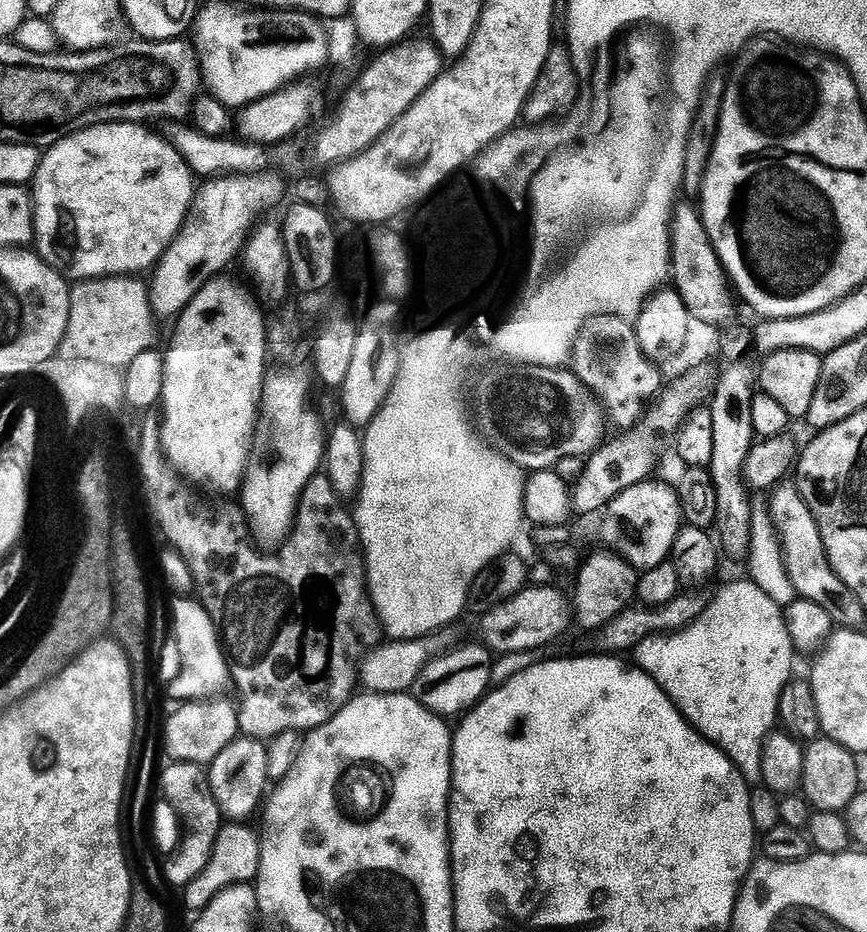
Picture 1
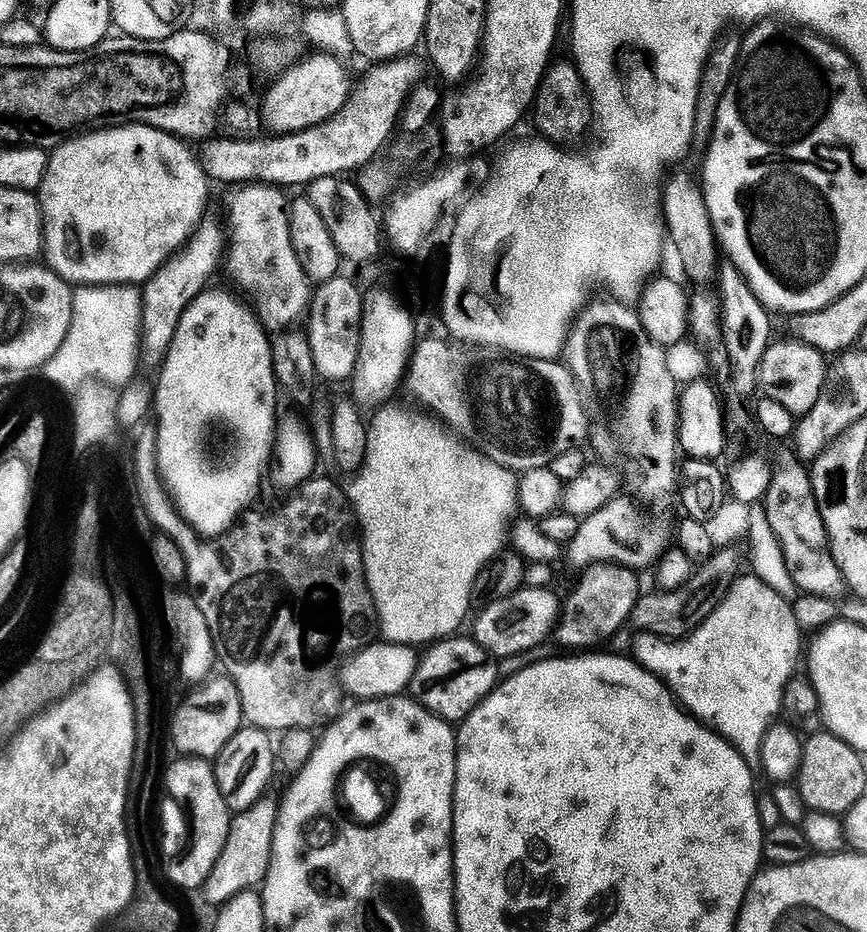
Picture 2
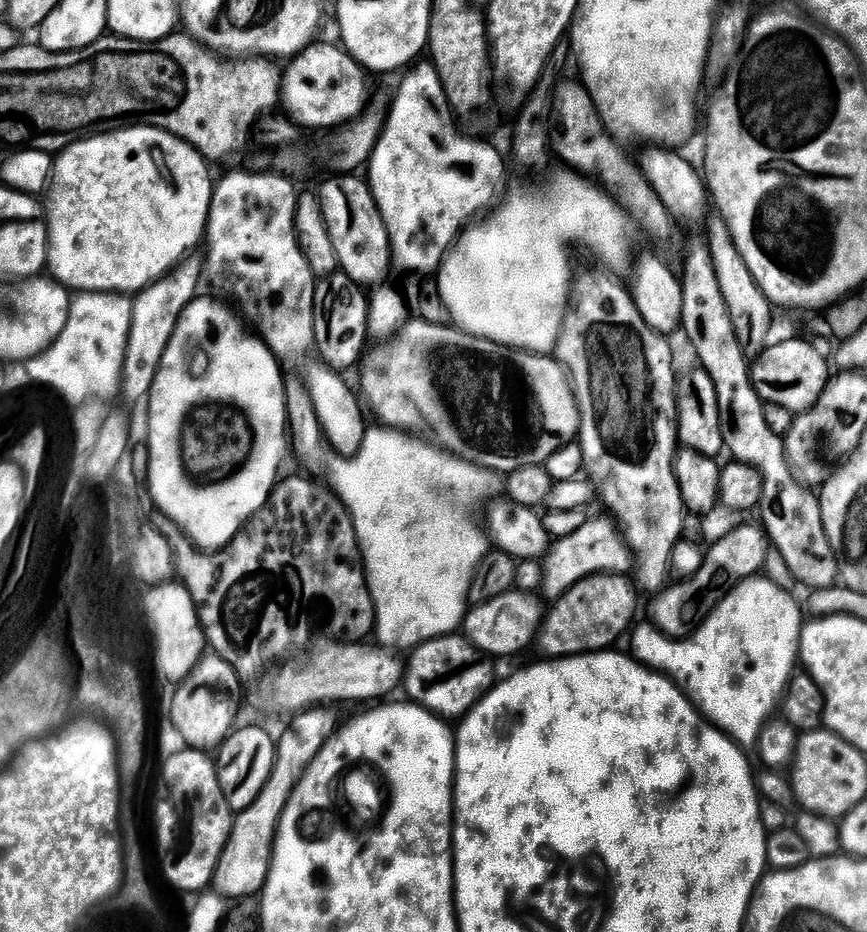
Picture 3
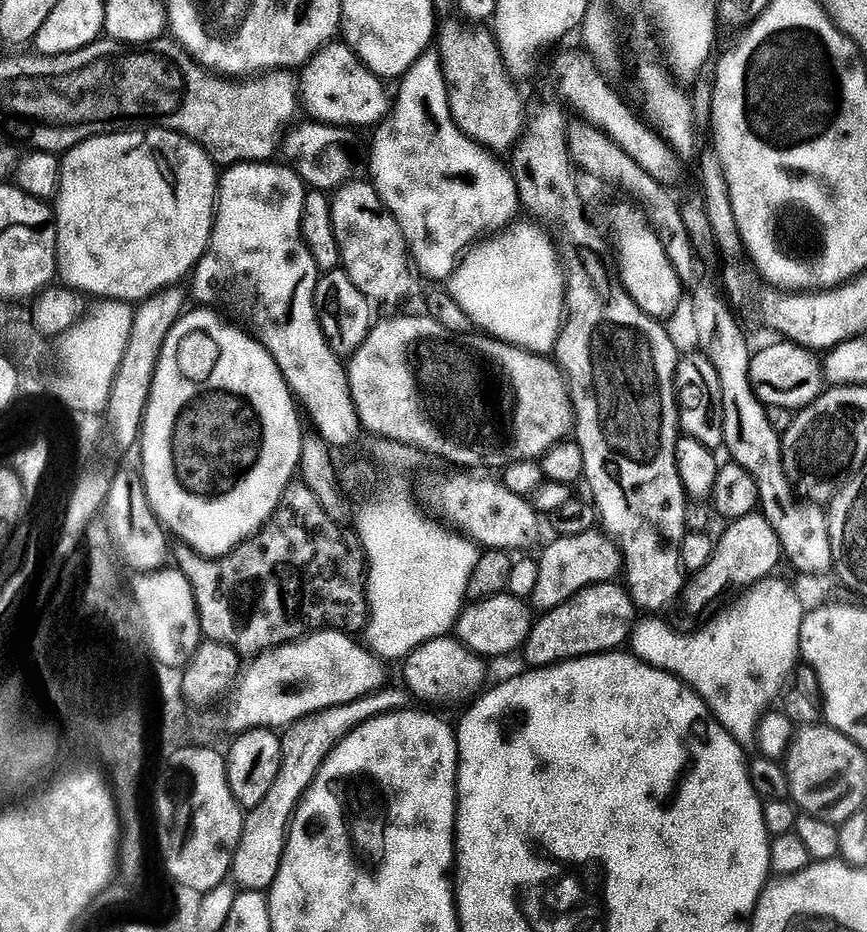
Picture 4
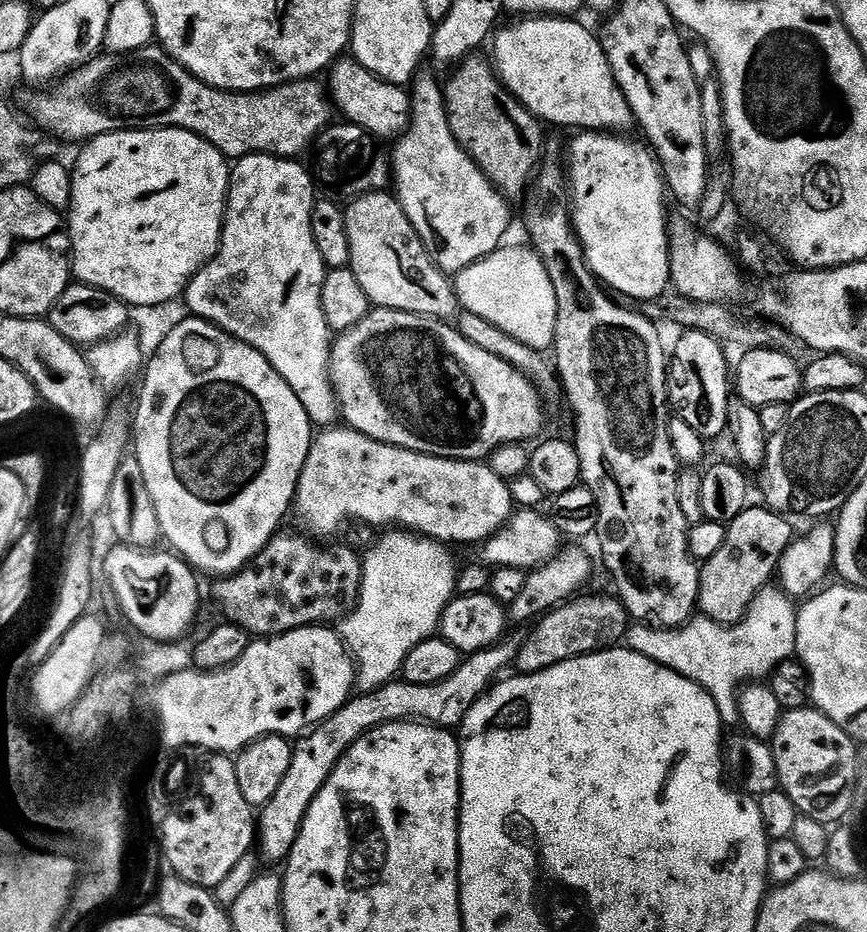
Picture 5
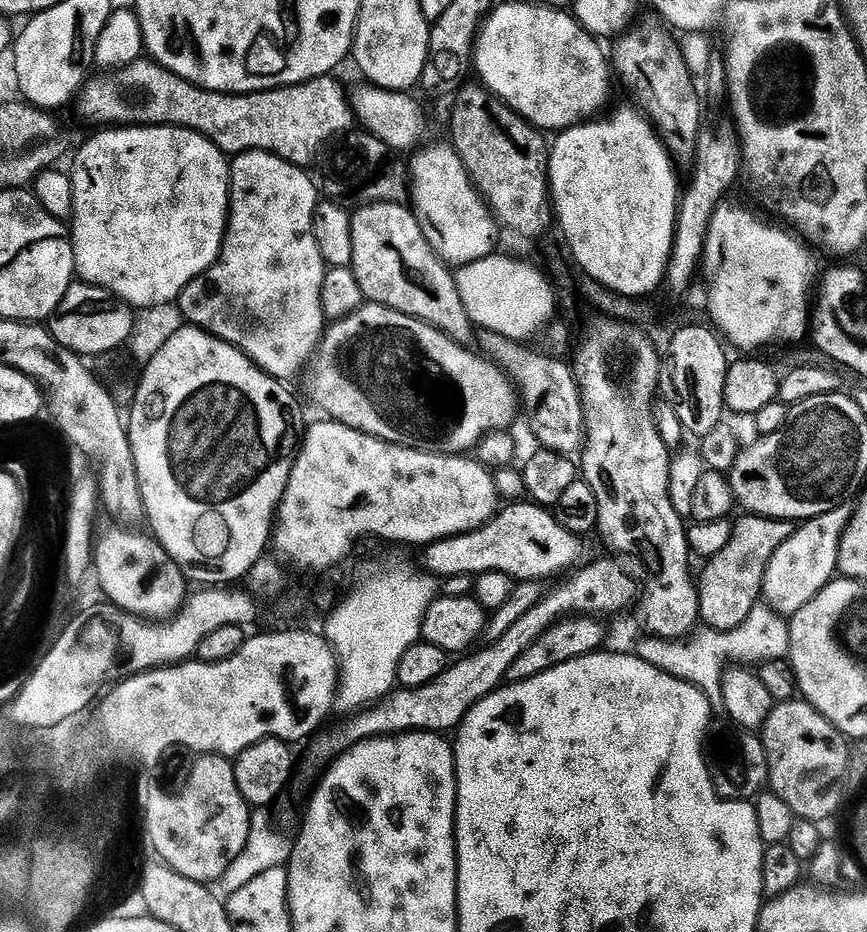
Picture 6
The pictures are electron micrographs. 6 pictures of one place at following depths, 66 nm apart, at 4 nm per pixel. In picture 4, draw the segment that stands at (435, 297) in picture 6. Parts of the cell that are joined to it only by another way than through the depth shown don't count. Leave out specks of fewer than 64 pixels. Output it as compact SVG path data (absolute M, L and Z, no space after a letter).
M351 181L337 189L331 201L331 221L338 238L342 268L354 286L376 304L396 304L416 295L421 277L398 222L384 207L373 183Z

